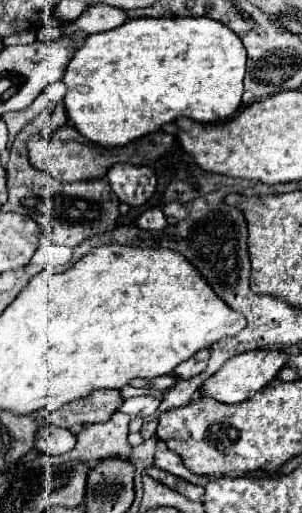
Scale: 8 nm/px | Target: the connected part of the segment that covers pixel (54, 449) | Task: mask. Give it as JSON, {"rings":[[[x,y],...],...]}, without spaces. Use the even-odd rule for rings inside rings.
{"rings":[[[46,425],[36,435],[36,447],[46,455],[62,455],[68,453],[76,445],[76,437],[68,429]]]}

